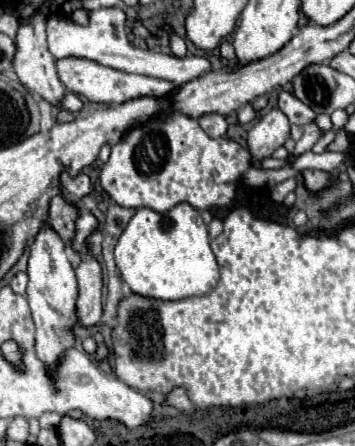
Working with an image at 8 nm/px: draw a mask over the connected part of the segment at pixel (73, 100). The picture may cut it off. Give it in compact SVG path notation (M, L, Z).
M68 92L62 100L60 100L60 106L64 108L64 110L70 110L70 112L78 112L80 108L82 108L82 102L80 102L80 98L76 96L76 94L72 94L72 92Z

